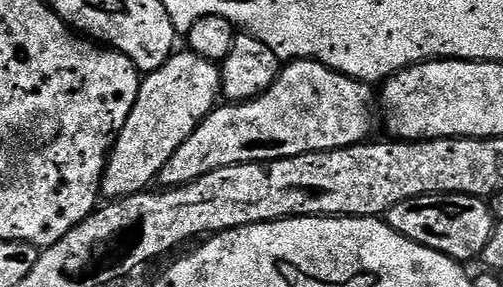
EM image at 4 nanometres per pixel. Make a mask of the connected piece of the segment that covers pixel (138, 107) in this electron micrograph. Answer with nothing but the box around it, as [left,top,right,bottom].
[101,52,221,200]

